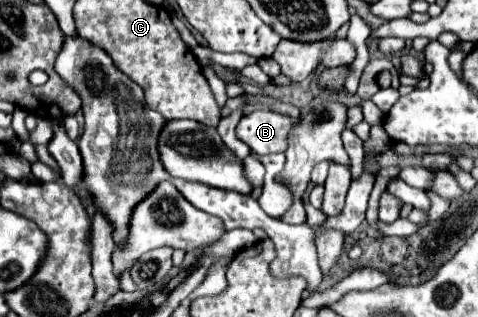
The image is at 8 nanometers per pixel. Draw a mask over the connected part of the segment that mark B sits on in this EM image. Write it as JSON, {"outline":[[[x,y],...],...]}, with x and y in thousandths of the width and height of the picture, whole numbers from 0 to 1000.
{"outline":[[[536,344],[506,369],[494,401],[494,426],[540,489],[594,483],[603,464],[603,420],[623,394],[623,382],[623,369],[565,344]]]}

